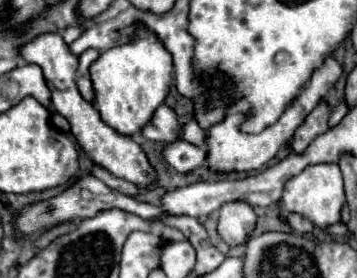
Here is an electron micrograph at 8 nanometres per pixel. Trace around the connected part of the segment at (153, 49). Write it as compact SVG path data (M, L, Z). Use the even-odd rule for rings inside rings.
M148 30L136 32L136 42L110 48L90 66L92 86L96 92L96 108L100 118L124 136L134 136L152 120L156 108L164 104L174 80L172 54Z

